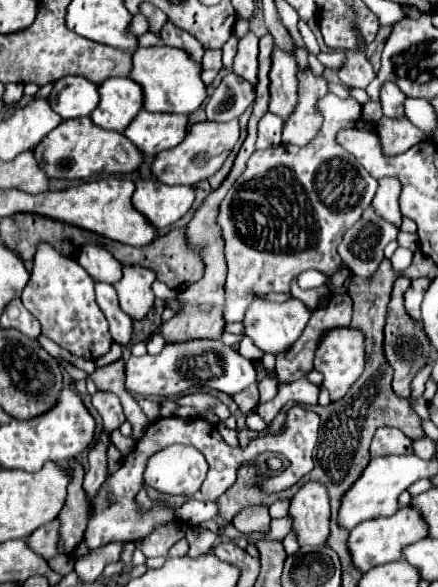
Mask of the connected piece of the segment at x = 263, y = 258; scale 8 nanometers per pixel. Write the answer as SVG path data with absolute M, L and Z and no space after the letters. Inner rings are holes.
M332 93L322 97L316 103L318 113L324 117L316 137L304 145L276 145L264 151L256 151L242 177L232 185L228 195L220 205L218 223L226 241L226 263L228 263L228 281L226 281L226 305L224 319L227 323L240 322L244 317L246 305L252 301L252 293L288 293L290 281L300 275L304 269L316 269L326 277L338 273L344 265L336 247L340 245L348 227L352 227L362 213L370 207L372 197L376 195L378 181L352 157L346 149L336 143L336 133L348 125L348 121L362 115L362 105L348 97L340 99Z

